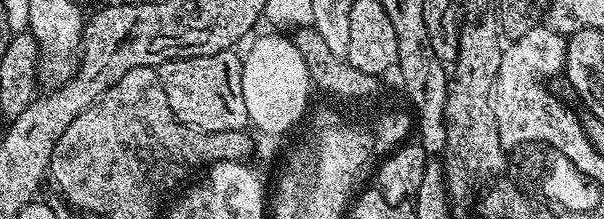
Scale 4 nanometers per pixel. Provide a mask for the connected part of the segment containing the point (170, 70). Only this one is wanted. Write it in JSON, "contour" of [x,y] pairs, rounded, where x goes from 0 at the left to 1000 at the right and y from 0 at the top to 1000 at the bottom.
{"contour":[[[381,224],[354,251],[288,260],[258,311],[263,370],[270,388],[270,425],[276,425],[276,461],[296,557],[308,562],[313,580],[326,580],[333,598],[404,598],[414,575],[399,402],[401,256],[391,251],[392,242],[391,228]]]}

